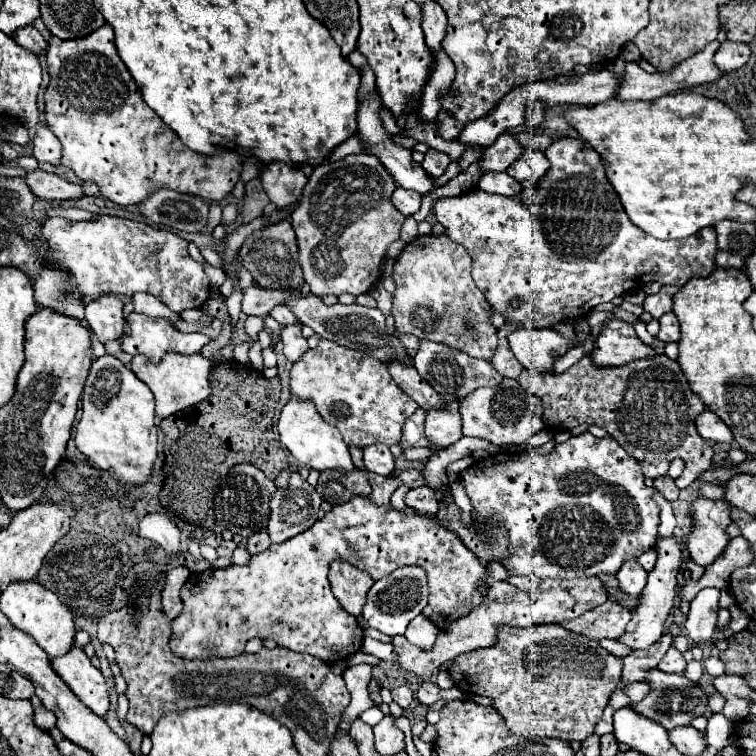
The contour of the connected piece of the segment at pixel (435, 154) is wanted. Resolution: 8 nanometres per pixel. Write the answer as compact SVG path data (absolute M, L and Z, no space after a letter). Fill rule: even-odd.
M430 149L426 153L424 161L422 161L422 167L424 167L424 171L428 171L428 175L432 175L436 179L436 177L440 177L446 171L446 167L450 163L452 163L452 159L446 153L436 151L436 149Z

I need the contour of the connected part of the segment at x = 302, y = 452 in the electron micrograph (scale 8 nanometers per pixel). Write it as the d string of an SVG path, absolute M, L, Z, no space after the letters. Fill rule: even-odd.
M290 397L288 403L284 405L282 413L280 413L280 421L278 421L278 431L280 431L280 441L284 443L284 447L304 465L322 471L322 469L354 469L350 453L348 453L348 445L344 443L340 431L336 427L332 427L330 423L326 423L320 413L316 411L314 403L306 401L306 399L298 399L298 397Z

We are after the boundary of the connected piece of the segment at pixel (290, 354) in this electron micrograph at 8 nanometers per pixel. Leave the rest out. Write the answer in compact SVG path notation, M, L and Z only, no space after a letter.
M296 323L296 325L288 325L282 329L282 343L284 343L284 355L290 363L296 363L306 351L308 351L308 341L302 337L300 333L302 325Z

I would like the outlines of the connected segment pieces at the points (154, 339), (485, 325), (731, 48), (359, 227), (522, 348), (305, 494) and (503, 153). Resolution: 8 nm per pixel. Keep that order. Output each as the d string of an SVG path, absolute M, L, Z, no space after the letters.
M140 313L128 315L130 335L122 337L122 349L130 355L144 355L160 363L166 353L194 355L212 339L202 333L182 333L166 319L154 319Z
M422 235L416 237L412 243L404 247L404 251L398 255L394 263L394 281L396 281L396 293L394 293L394 307L392 315L396 319L396 331L398 333L412 333L420 339L444 343L448 347L466 351L470 357L490 359L498 345L498 333L492 325L492 307L486 301L484 293L476 287L472 275L472 259L464 247L448 239L446 235Z
M724 41L714 55L716 67L724 73L732 73L740 69L742 65L746 65L748 59L750 59L750 47L744 43L734 43L734 41Z
M360 153L348 155L336 163L322 163L310 175L298 209L292 213L292 227L298 237L300 265L310 291L318 297L324 295L362 295L368 293L382 277L382 261L390 243L400 239L404 215L392 205L392 193L398 189L396 179L376 159L376 155Z
M518 329L508 335L508 343L516 359L530 371L552 371L556 357L572 345L554 329Z
M292 473L288 489L272 493L272 519L268 521L272 543L284 543L310 529L318 521L320 503L320 495L308 485L308 481L304 481L300 473Z
M512 131L502 133L494 145L486 147L482 153L482 171L506 171L526 147L516 139Z

